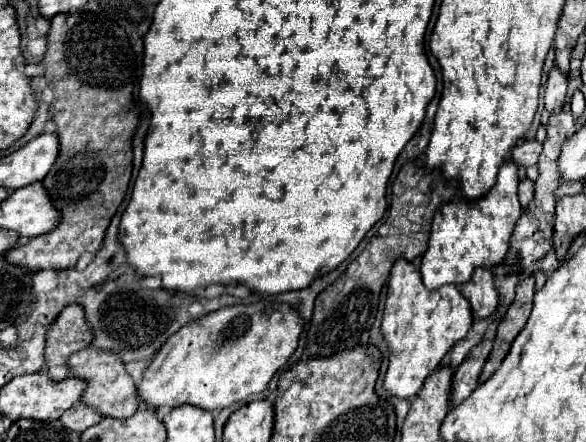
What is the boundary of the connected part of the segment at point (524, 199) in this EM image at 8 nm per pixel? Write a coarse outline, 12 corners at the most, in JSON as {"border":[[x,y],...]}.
{"border":[[519,182],[519,202],[523,208],[531,202],[533,182]]}

